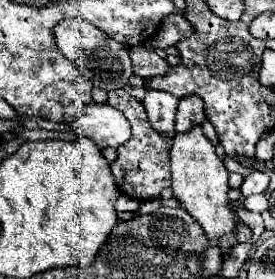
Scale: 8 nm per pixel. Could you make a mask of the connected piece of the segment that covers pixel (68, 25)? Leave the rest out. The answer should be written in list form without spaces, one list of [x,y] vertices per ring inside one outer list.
[[[84,19],[62,21],[54,29],[54,37],[56,37],[56,45],[62,51],[62,55],[70,59],[80,69],[80,73],[84,73],[84,77],[92,81],[94,87],[100,87],[104,91],[122,89],[132,77],[132,59],[128,55],[128,47],[108,37],[106,33],[96,29],[92,23]]]

